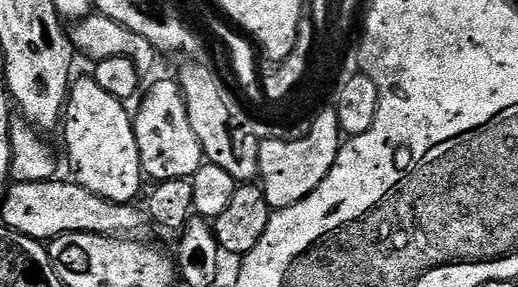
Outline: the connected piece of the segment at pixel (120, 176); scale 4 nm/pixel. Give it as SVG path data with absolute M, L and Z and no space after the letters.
M94 78L76 79L63 109L61 124L67 160L75 171L74 179L85 190L118 204L138 201L145 183L141 154L133 134L133 116L127 108L124 101L101 90Z

